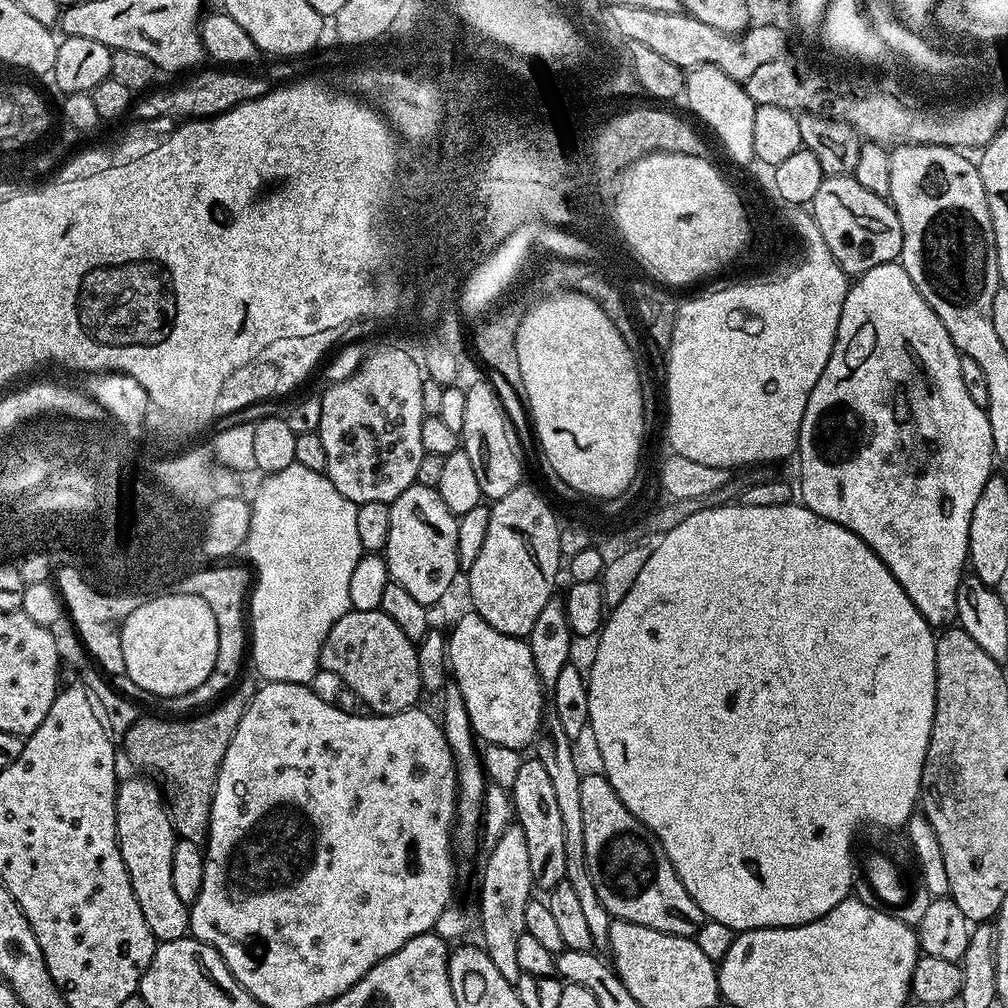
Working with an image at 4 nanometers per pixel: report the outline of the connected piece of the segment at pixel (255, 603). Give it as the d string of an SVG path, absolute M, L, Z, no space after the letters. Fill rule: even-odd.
M298 463L286 466L286 470L267 473L261 489L258 490L257 496L250 503L252 517L250 518L250 530L246 541L246 553L248 552L249 558L252 559L253 565L251 564L251 567L254 569L254 587L250 592L250 660L252 658L253 662L256 663L256 672L261 676L261 681L277 680L291 684L311 685L312 679L315 678L316 672L318 673L320 668L320 651L326 642L326 634L330 634L334 622L338 622L338 618L342 618L342 614L349 612L352 607L350 578L353 577L354 566L358 566L362 555L362 549L358 542L357 504L350 502L350 498L342 498L342 494L338 494L338 490L334 486L334 482L330 482L325 473L306 470L306 466Z

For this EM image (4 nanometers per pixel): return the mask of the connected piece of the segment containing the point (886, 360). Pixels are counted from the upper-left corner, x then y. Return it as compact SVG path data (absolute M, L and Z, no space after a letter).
M893 262L882 266L874 266L874 270L859 273L857 280L860 281L857 284L855 281L846 294L846 302L842 306L842 318L838 318L838 334L834 342L834 350L826 362L826 370L822 370L822 378L818 378L818 382L814 382L814 390L810 390L810 398L806 402L806 414L802 414L802 426L799 428L800 443L798 445L798 457L800 456L800 488L798 484L798 496L804 507L814 510L814 514L818 514L830 522L838 522L838 526L846 526L846 530L858 534L858 538L862 538L862 542L866 542L866 546L870 546L870 550L874 550L874 554L878 554L878 558L882 558L882 562L890 570L890 574L894 574L894 578L898 578L898 586L902 586L902 590L906 590L906 595L910 597L910 602L914 602L914 606L918 606L918 614L922 614L922 618L926 618L926 622L933 630L943 630L957 623L958 598L956 595L958 594L960 581L965 579L966 576L970 514L974 514L974 506L978 502L978 497L982 495L986 482L994 475L994 434L990 434L987 411L980 408L978 402L974 402L974 398L970 398L970 393L966 391L966 382L962 382L962 370L960 369L961 355L956 351L950 334L946 334L946 326L942 326L938 314L934 314L934 310L928 305L926 298L922 298L922 294L918 294L914 282L910 282L910 274L906 274L904 265L899 262Z

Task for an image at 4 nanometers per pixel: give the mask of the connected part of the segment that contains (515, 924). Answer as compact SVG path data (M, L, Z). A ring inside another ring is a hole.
M513 822L497 840L491 841L492 853L484 860L484 873L480 876L480 920L478 916L478 928L480 924L480 936L484 953L494 962L494 967L502 974L502 978L516 981L521 974L518 966L518 938L522 938L526 926L526 906L534 899L534 885L530 874L529 847L526 844L526 836L522 826Z

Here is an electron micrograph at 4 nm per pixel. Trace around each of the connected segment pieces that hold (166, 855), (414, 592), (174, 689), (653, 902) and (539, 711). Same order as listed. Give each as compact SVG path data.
M127 779L119 781L116 790L116 841L122 854L122 862L128 871L128 877L134 890L134 898L138 898L138 906L142 906L142 918L146 918L146 926L150 926L152 937L158 942L165 940L181 940L189 935L188 914L189 905L178 898L174 891L174 846L178 837L172 817L168 815L168 805L165 800L156 796L155 788L150 784L129 784Z
M414 483L388 505L390 538L383 550L391 583L402 586L417 602L433 606L452 588L460 568L458 517L442 502L435 488Z
M164 597L157 599L156 603L150 601L140 606L140 612L128 620L128 628L124 628L124 644L122 658L124 659L124 676L133 688L140 688L149 696L169 698L186 695L198 689L211 676L215 662L212 656L217 656L216 622L214 610L206 602L192 597Z
M603 775L581 779L582 834L586 834L586 870L590 882L612 918L650 926L659 932L695 938L705 915L686 894L682 878L662 850L650 829L614 794L614 786Z
M465 611L465 616L456 620L452 633L447 633L447 667L451 679L462 690L462 702L466 702L466 714L470 714L470 726L473 732L485 745L512 747L524 750L536 739L540 723L546 707L546 689L538 678L538 670L534 670L534 654L530 654L527 639L510 634L502 634L502 630L494 630L490 622L486 622L477 612Z

